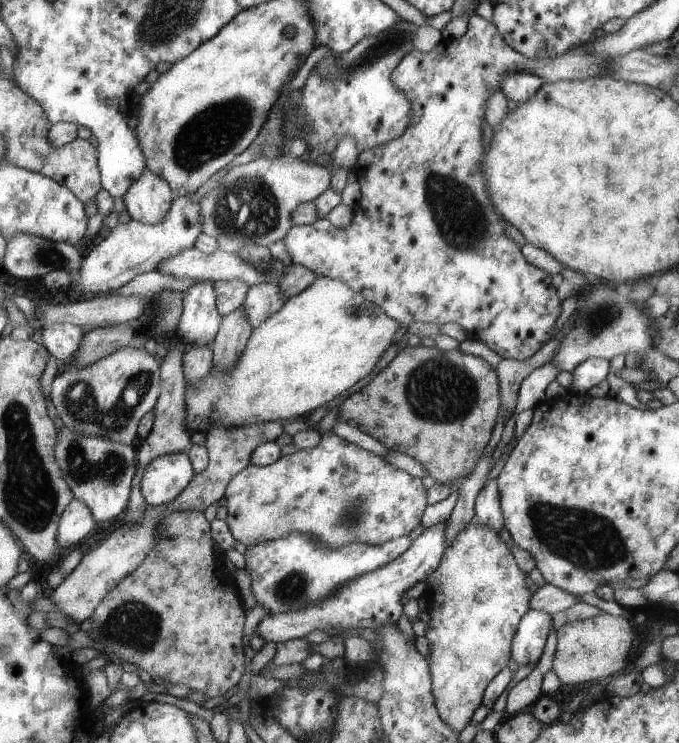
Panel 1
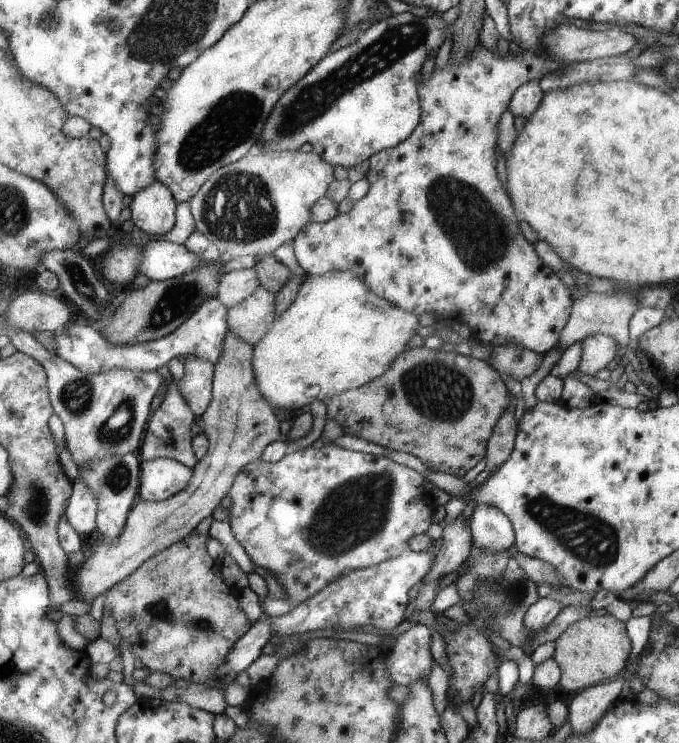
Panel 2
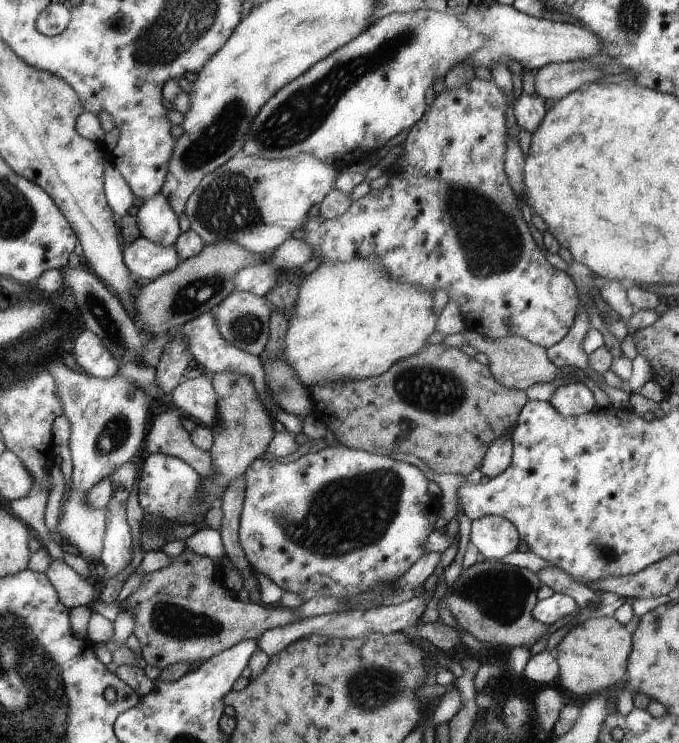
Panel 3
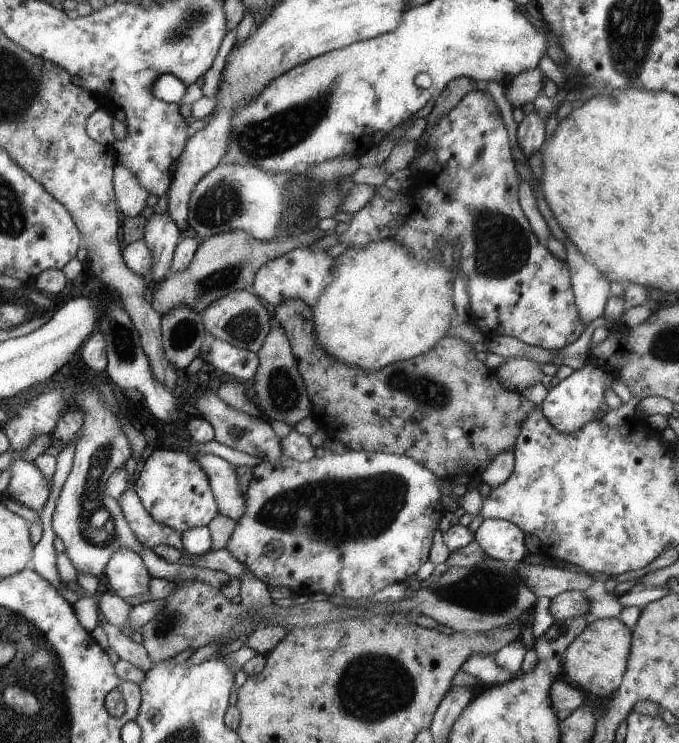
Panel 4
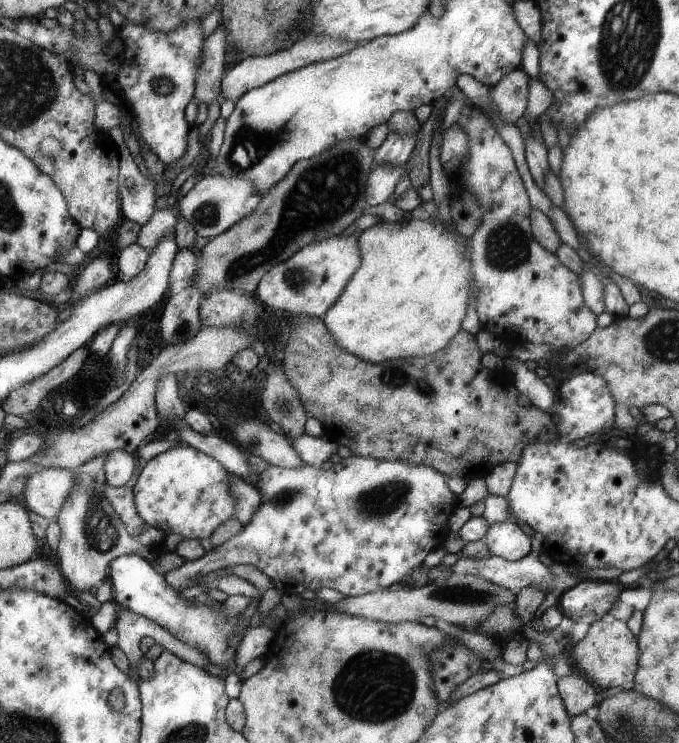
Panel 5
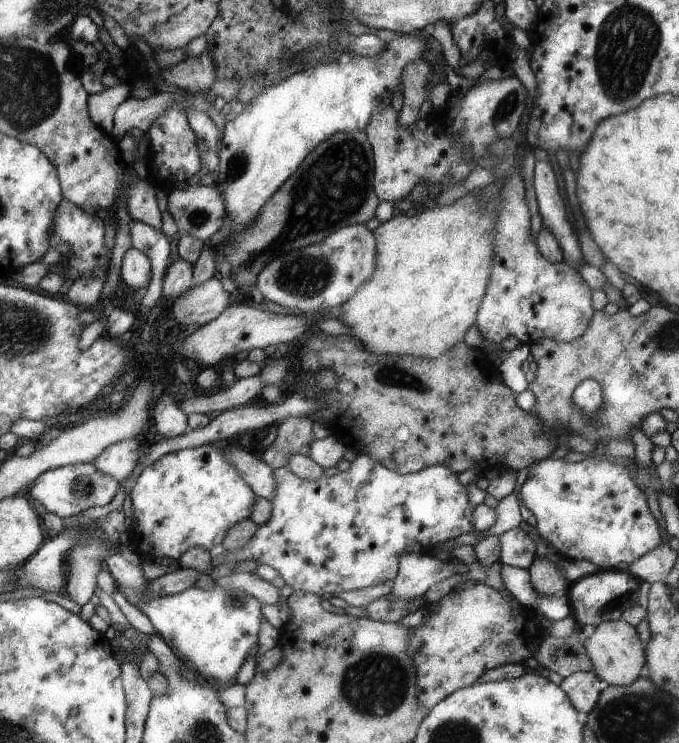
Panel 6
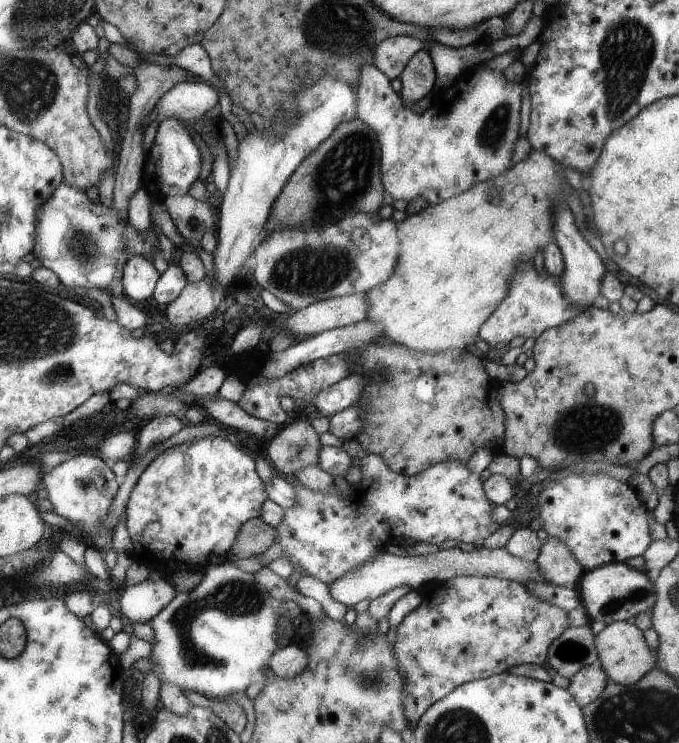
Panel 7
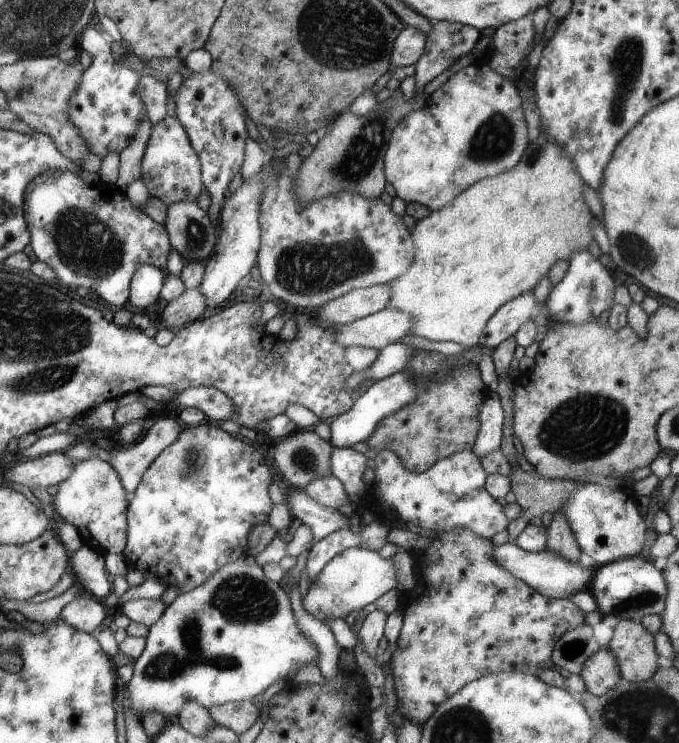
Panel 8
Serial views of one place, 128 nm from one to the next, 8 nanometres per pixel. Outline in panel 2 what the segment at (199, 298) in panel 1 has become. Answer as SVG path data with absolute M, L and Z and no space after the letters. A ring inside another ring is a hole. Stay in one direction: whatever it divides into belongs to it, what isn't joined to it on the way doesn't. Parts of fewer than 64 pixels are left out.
M215 298L202 303L185 322L168 335L134 345L112 345L91 325L81 326L67 322L54 330L56 344L54 353L90 375L104 373L113 367L132 371L163 371L166 362L171 358L183 359L189 354L215 364L224 350L227 327L226 308Z

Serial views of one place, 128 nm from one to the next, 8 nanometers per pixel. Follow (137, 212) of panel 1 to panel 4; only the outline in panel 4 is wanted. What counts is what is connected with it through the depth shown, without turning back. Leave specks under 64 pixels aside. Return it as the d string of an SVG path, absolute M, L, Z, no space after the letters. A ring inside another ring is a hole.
M151 214L143 226L143 243L153 258L151 272L145 277L150 286L166 278L169 265L174 257L174 249L179 243L179 228L169 214Z

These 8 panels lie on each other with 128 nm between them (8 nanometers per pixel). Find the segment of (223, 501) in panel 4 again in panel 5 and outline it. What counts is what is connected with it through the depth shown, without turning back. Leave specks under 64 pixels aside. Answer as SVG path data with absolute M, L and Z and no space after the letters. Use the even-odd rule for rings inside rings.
M228 473L228 491L235 500L235 512L232 518L237 519L242 525L247 525L260 505L258 490L247 480Z

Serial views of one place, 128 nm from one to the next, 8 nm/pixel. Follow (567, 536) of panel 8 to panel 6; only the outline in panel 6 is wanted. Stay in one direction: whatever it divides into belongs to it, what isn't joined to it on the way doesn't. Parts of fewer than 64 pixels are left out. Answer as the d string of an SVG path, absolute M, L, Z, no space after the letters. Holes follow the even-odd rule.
M537 556L528 568L531 584L536 593L540 595L563 593L571 584L563 577L561 570L556 565L557 562L547 561L549 558L548 556L545 558Z

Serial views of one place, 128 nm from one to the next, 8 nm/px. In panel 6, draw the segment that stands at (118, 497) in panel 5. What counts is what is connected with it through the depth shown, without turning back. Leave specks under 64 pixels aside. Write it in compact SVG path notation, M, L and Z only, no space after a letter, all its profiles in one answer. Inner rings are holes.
M75 463L43 471L33 479L26 492L45 508L45 512L63 519L81 513L90 506L107 504L116 494L115 490L117 490L117 481L99 471L94 464Z

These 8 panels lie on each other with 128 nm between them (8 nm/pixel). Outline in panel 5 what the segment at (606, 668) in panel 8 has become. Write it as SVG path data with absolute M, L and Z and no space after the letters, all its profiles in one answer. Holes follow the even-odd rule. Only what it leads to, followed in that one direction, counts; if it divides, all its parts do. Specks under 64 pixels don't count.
M569 673L558 677L557 687L569 716L582 714L594 706L594 686L582 676Z

